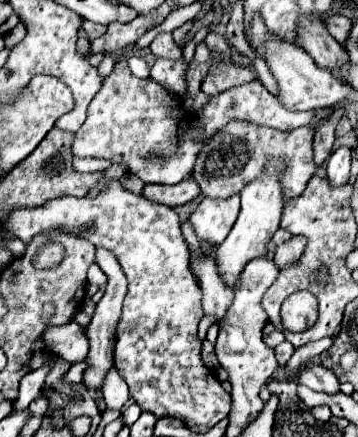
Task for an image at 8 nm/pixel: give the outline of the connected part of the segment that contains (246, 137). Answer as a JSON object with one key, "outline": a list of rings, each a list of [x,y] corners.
{"outline":[[[231,119],[221,131],[217,131],[197,155],[193,167],[193,179],[201,187],[205,197],[227,199],[239,193],[249,181],[257,179],[263,173],[263,165],[269,157],[285,157],[287,169],[283,175],[283,191],[285,199],[297,197],[303,193],[307,181],[319,169],[313,161],[313,131],[311,129],[295,129],[293,133],[281,133],[279,129],[253,125],[251,121],[237,121]]]}

